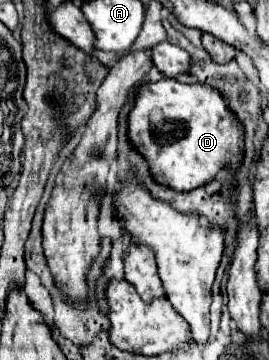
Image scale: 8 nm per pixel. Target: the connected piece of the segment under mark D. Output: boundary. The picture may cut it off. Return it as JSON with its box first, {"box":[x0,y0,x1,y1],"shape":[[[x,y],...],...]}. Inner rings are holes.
{"box":[128,42,244,190],"shape":[[[170,42],[152,48],[154,66],[170,78],[144,84],[128,118],[132,144],[150,162],[152,176],[174,190],[194,190],[214,180],[220,170],[236,172],[244,160],[244,126],[228,108],[224,96],[202,82],[184,84],[174,78],[190,74],[190,54]]]}

